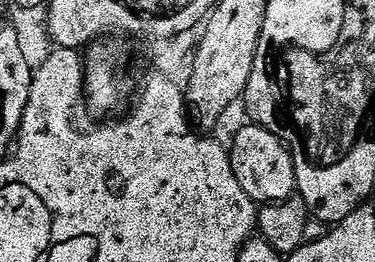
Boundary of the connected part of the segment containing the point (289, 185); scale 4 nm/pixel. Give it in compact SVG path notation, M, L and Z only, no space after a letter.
M245 122L234 134L233 145L230 143L227 151L231 170L239 180L239 186L243 186L243 194L247 194L247 198L251 198L254 204L277 204L296 193L297 179L289 149L267 129L252 122Z

